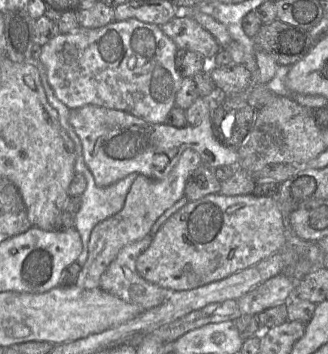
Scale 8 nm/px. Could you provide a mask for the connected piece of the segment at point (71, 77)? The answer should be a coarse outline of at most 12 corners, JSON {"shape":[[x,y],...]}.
{"shape":[[135,18],[59,33],[40,62],[70,109],[165,124],[178,47]]}

